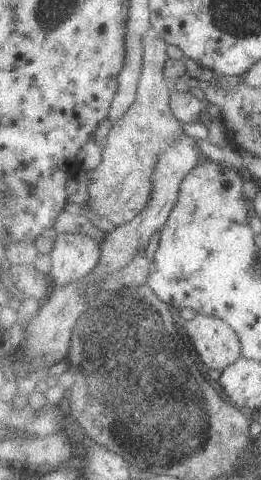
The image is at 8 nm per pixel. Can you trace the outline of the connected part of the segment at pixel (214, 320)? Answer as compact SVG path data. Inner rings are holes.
M199 314L193 320L187 321L185 330L210 369L225 371L244 357L244 346L240 334L221 317Z

